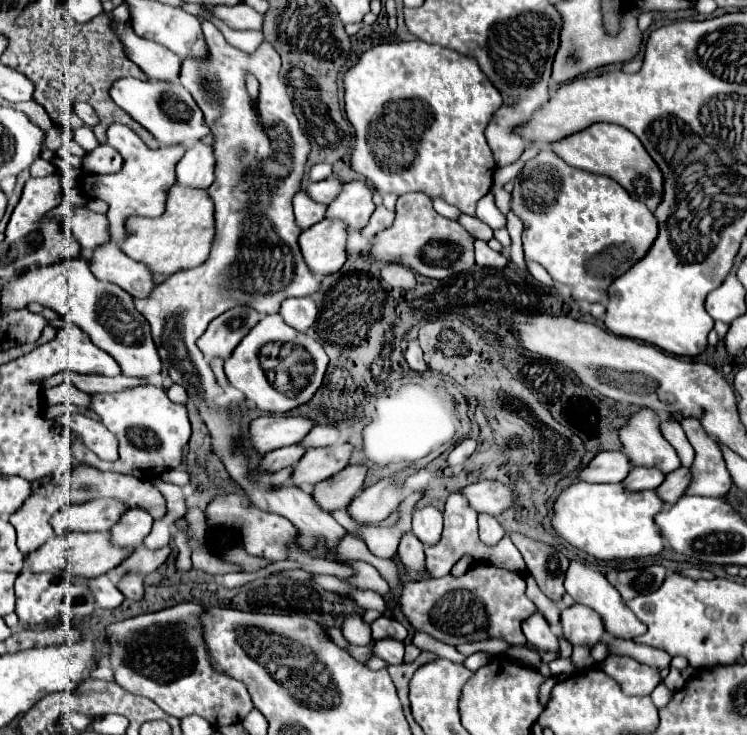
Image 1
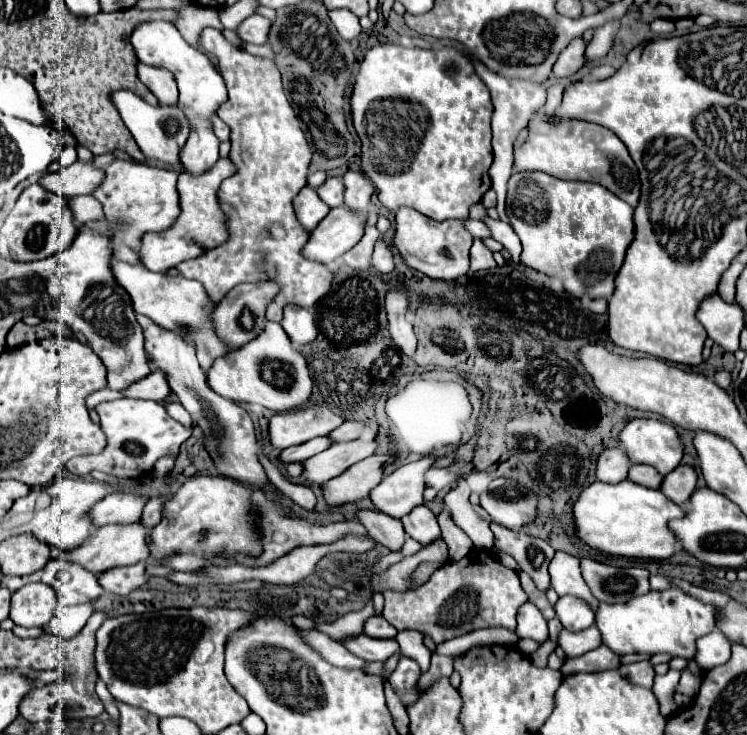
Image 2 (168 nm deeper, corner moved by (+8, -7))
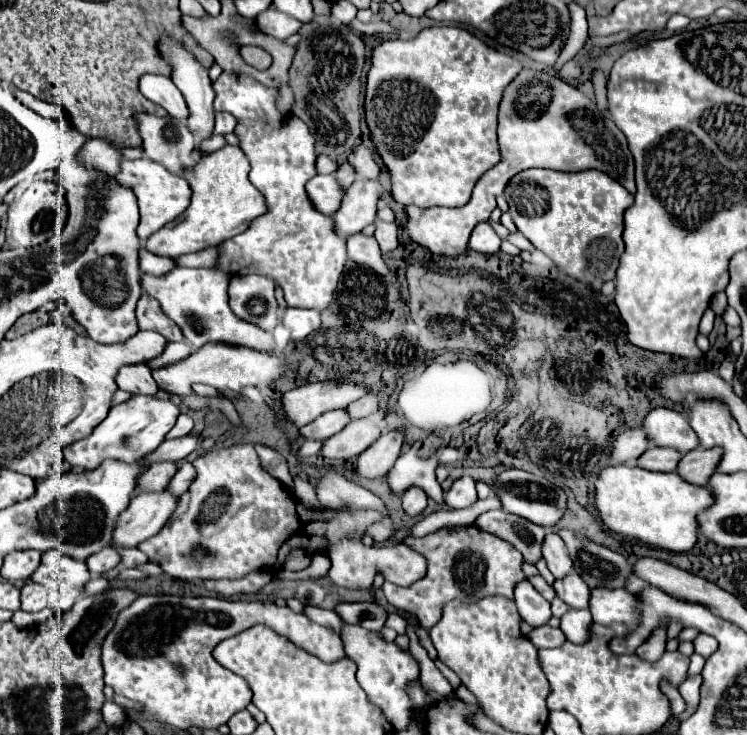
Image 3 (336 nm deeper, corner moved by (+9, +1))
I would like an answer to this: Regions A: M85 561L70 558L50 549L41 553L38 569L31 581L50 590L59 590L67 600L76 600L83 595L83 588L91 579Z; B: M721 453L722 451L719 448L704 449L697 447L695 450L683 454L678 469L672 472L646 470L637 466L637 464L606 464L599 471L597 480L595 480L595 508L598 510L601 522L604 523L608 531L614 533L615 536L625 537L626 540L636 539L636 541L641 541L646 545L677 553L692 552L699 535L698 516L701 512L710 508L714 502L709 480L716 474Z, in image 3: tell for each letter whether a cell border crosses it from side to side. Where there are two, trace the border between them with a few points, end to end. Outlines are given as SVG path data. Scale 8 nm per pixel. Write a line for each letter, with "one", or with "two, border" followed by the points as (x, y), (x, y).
A: one
B: two, border (674, 471), (690, 482), (708, 485)

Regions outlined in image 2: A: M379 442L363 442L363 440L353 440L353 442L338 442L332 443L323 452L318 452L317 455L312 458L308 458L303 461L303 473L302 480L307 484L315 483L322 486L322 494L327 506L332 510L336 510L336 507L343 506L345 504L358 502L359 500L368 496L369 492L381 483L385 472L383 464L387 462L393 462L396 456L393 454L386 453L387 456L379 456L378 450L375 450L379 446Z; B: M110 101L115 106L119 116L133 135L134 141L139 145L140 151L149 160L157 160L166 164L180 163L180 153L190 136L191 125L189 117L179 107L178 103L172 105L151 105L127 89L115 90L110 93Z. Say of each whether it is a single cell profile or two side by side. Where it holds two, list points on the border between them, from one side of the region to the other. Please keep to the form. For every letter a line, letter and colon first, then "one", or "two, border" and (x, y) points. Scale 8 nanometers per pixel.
A: two, border (377, 453), (368, 455), (353, 463), (321, 485)
B: one

